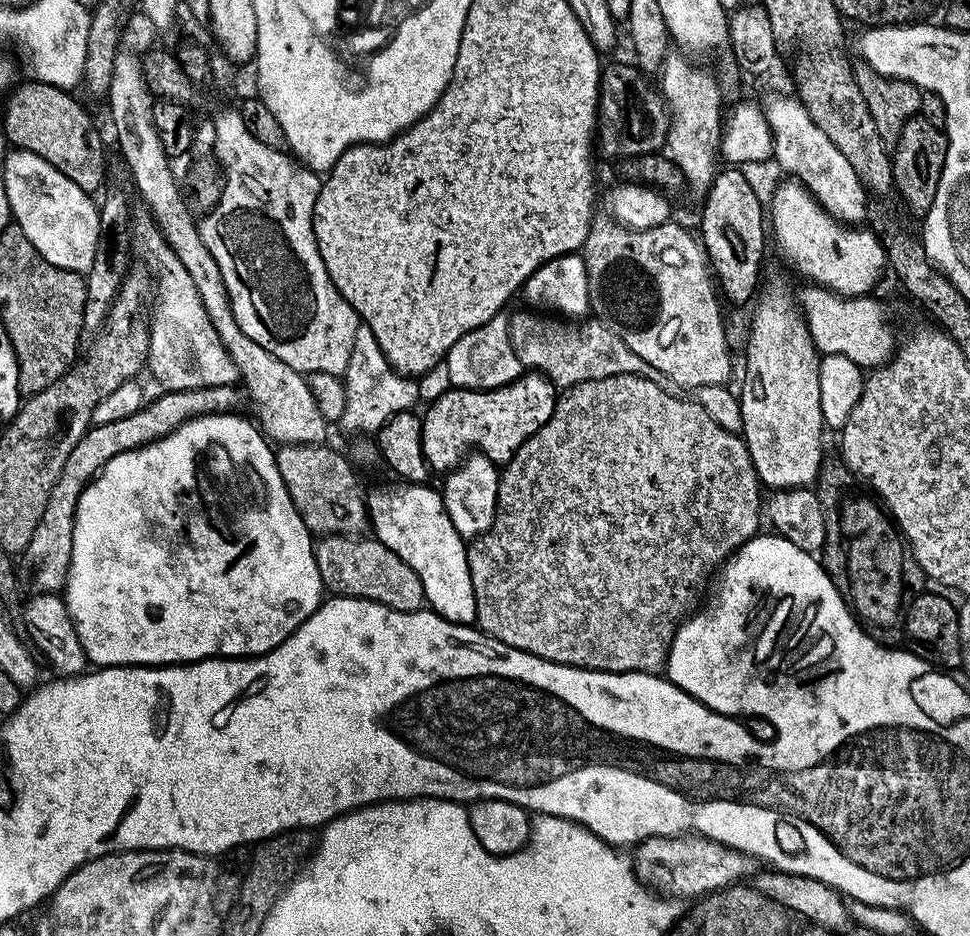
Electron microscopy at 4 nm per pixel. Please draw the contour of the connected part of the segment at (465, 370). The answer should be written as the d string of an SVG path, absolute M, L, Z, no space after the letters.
M505 313L495 315L490 322L468 331L454 342L444 359L449 385L467 388L471 391L488 391L501 388L523 375L524 367L516 354L515 345L510 342L508 320Z

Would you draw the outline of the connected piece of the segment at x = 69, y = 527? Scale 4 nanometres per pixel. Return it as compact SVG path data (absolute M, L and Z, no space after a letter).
M233 385L226 387L191 388L190 391L165 391L154 402L149 401L147 406L140 408L135 414L115 422L91 425L86 434L78 440L76 446L66 458L66 465L62 468L58 482L47 499L46 508L42 512L41 521L30 538L30 543L22 553L22 560L28 566L42 568L63 560L64 552L72 552L74 518L77 512L77 503L84 489L99 475L110 458L118 453L128 452L130 449L141 448L174 431L178 425L198 416L226 414L237 406L241 393Z

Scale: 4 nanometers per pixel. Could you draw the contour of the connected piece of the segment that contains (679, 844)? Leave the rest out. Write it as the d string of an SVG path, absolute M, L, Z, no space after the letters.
M684 833L680 836L654 835L644 839L635 847L633 855L633 868L637 875L644 876L647 870L663 867L672 878L675 897L700 898L732 883L737 883L744 872L746 858L743 853L727 848L722 843L700 835L700 833Z

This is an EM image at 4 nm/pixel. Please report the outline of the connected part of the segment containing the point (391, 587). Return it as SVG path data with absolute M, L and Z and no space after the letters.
M332 535L315 543L319 576L335 596L374 601L402 613L419 611L425 605L421 579L386 545L373 537Z

